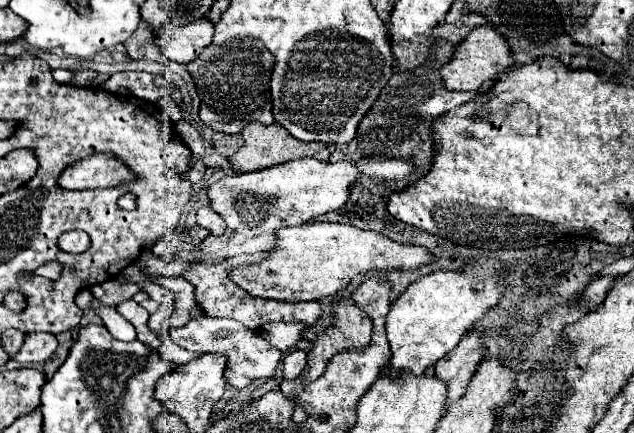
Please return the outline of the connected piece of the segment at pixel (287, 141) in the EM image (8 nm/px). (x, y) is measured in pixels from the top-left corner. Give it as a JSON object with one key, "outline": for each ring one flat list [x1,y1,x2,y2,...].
{"outline":[[248,124,246,136,244,136,244,146,232,154,228,158,228,162,232,164,232,168,236,172,256,172,262,168,270,168,282,162,290,162,296,158,304,158,304,156,316,156,320,160,328,160,328,148,320,142,312,142,312,144,304,144,294,140,292,136,288,136,288,132,284,132,284,128,278,128,278,124,270,124,270,126,262,126,262,124]]}

